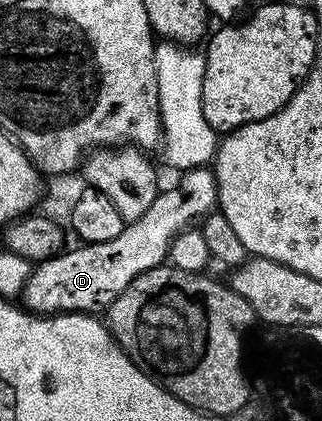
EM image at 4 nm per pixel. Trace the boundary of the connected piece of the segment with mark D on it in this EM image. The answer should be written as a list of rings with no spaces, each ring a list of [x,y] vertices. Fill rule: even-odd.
[[[194,168],[180,174],[181,182],[173,193],[173,202],[165,205],[164,196],[158,195],[151,207],[140,217],[130,220],[115,239],[107,243],[82,244],[82,249],[70,253],[58,252],[44,258],[41,265],[32,270],[27,283],[19,294],[24,308],[38,315],[59,313],[88,313],[97,315],[108,310],[117,296],[132,285],[134,279],[162,264],[169,256],[170,245],[180,225],[185,225],[189,217],[204,218],[215,209],[215,178],[212,168]]]

